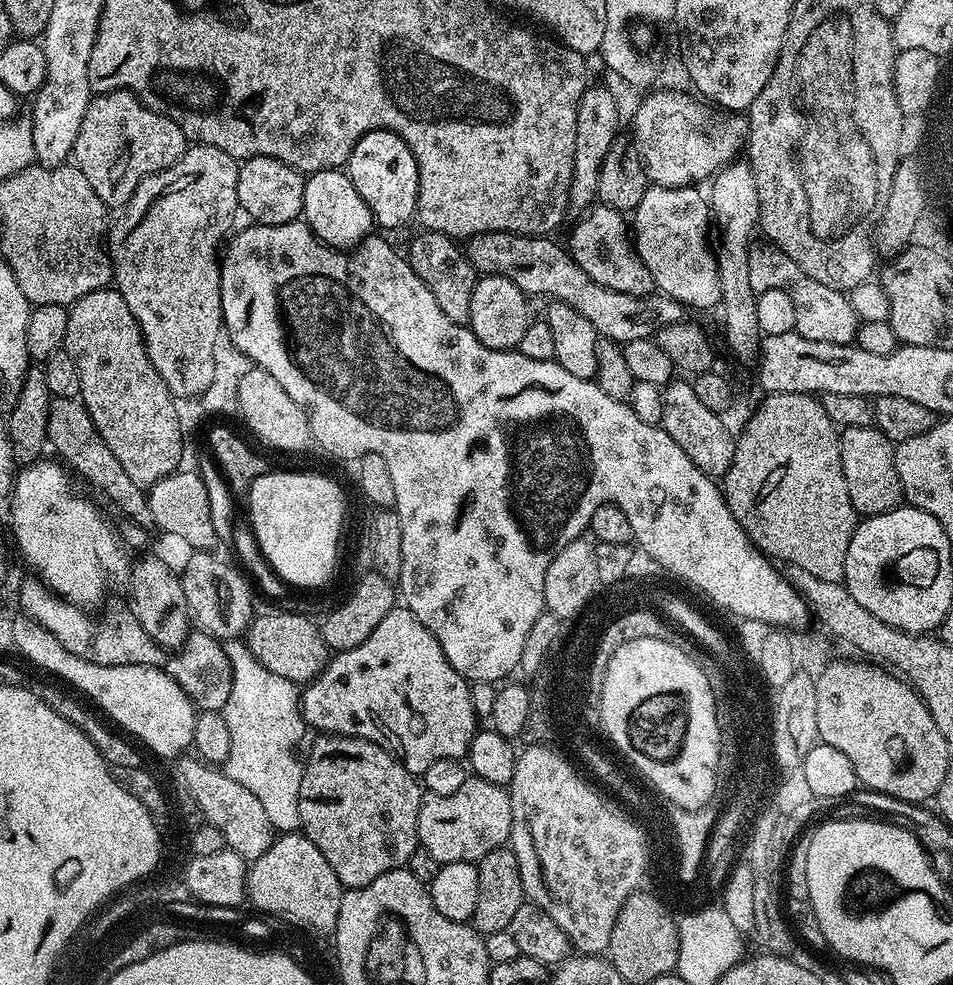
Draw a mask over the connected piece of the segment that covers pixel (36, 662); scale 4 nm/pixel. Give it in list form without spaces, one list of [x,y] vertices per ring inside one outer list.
[[[39,626],[27,627],[28,628],[13,627],[11,629],[11,647],[16,647],[34,667],[41,668],[44,672],[53,672],[58,679],[65,680],[68,684],[73,684],[73,686],[77,688],[75,691],[79,693],[81,697],[89,696],[89,698],[101,708],[99,711],[103,713],[113,725],[121,724],[121,726],[116,726],[123,729],[129,737],[137,736],[150,751],[157,752],[160,756],[173,756],[173,758],[176,758],[185,750],[193,747],[192,739],[194,738],[195,720],[198,709],[196,705],[193,704],[192,699],[184,693],[182,686],[174,677],[168,675],[163,667],[155,664],[95,664],[89,660],[84,660],[80,656],[76,656],[72,652],[66,651],[62,646],[62,642],[58,642],[58,640],[44,628]]]

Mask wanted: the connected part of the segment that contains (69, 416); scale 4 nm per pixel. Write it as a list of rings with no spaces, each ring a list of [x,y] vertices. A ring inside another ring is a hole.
[[[53,397],[51,399],[47,418],[47,434],[49,447],[58,452],[57,457],[64,461],[75,475],[80,474],[90,485],[100,490],[138,527],[153,529],[156,526],[145,489],[126,474],[118,458],[111,453],[110,446],[98,434],[93,419],[90,418],[89,412],[79,397],[74,399]]]

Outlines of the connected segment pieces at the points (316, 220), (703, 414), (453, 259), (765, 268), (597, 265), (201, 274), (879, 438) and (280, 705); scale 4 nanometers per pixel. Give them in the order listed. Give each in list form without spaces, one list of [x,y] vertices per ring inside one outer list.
[[[334,168],[313,172],[305,179],[302,219],[321,242],[341,250],[357,247],[374,228],[370,206],[366,206],[362,194],[354,190],[354,182],[347,171]]]
[[[673,379],[670,384],[663,389],[664,397],[662,398],[662,427],[666,430],[666,434],[670,434],[674,438],[674,442],[678,442],[678,446],[682,446],[682,450],[686,450],[686,454],[690,458],[690,462],[694,462],[694,466],[698,466],[713,478],[723,477],[728,471],[730,462],[734,462],[734,450],[736,449],[736,436],[726,425],[723,424],[721,413],[714,410],[706,410],[706,405],[698,398],[698,394],[694,394],[691,383],[687,379]]]
[[[421,231],[421,236],[412,240],[406,251],[408,264],[422,278],[422,282],[434,294],[434,302],[442,306],[442,314],[450,318],[450,322],[467,325],[470,318],[470,298],[478,279],[475,266],[468,260],[468,253],[451,236],[441,232]]]
[[[764,242],[761,248],[749,247],[750,278],[753,282],[770,281],[773,288],[785,288],[794,298],[794,314],[796,330],[802,338],[810,338],[814,342],[834,342],[850,344],[856,339],[858,321],[850,306],[847,295],[841,289],[822,286],[822,282],[814,282],[786,253],[771,243]]]
[[[597,203],[581,216],[584,217],[572,228],[572,237],[566,240],[574,262],[578,262],[578,266],[582,266],[582,270],[586,270],[586,274],[590,274],[590,278],[594,278],[600,286],[635,296],[649,295],[654,288],[650,270],[646,270],[642,258],[636,253],[634,236],[625,213]]]
[[[198,144],[189,147],[182,154],[182,158],[178,158],[178,162],[174,162],[168,168],[163,168],[161,172],[150,174],[146,178],[142,178],[142,182],[138,182],[138,186],[132,195],[131,203],[133,205],[152,204],[141,214],[140,221],[138,221],[137,224],[132,224],[131,214],[128,213],[128,210],[124,210],[117,215],[121,215],[117,220],[115,217],[115,219],[111,221],[110,227],[106,232],[106,247],[108,250],[108,256],[112,260],[112,278],[114,281],[114,287],[116,291],[122,294],[126,306],[130,306],[130,314],[134,314],[134,318],[140,323],[140,333],[144,339],[146,354],[150,358],[154,370],[158,370],[162,382],[166,382],[166,386],[172,391],[173,397],[176,398],[199,396],[216,381],[218,375],[218,369],[216,369],[216,343],[218,343],[219,340],[222,340],[224,311],[222,310],[222,294],[220,293],[221,261],[218,259],[218,252],[216,256],[216,247],[219,246],[220,239],[222,239],[222,244],[225,237],[233,231],[232,223],[235,222],[236,216],[238,217],[238,209],[240,207],[240,203],[238,202],[239,169],[240,164],[233,156],[226,154],[222,150],[218,150],[214,146]]]
[[[875,426],[845,427],[840,432],[842,474],[846,478],[846,490],[850,490],[850,502],[861,517],[877,516],[897,507],[902,500],[902,489],[896,469],[896,449]]]
[[[243,639],[223,641],[224,653],[232,667],[232,685],[230,698],[226,698],[226,706],[222,710],[226,725],[230,730],[230,752],[222,763],[224,775],[234,778],[241,786],[246,786],[262,807],[266,809],[266,818],[270,818],[273,829],[277,833],[295,832],[300,828],[298,814],[298,794],[302,786],[304,764],[296,757],[296,743],[300,735],[306,732],[306,725],[300,715],[301,693],[297,685],[291,684],[286,678],[278,674],[270,674],[254,654],[250,654],[247,643]]]

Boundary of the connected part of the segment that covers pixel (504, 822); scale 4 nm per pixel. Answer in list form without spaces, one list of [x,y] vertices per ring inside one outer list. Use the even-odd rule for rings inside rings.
[[[469,778],[454,794],[425,795],[416,815],[416,838],[419,847],[430,850],[439,864],[480,861],[483,856],[509,843],[514,817],[508,789],[503,784]]]

